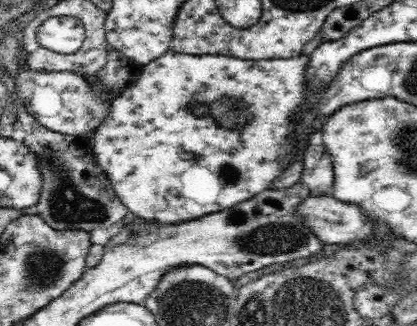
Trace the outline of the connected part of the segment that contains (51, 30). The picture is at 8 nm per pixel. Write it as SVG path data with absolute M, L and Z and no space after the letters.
M76 16L50 17L38 29L37 40L56 54L74 54L84 42L83 24Z

